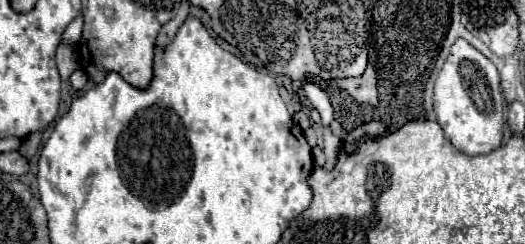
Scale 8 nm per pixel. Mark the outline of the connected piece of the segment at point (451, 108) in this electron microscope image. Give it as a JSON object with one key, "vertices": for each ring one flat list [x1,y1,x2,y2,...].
{"vertices":[[464,39,454,43,442,71,438,73,434,83,434,111,444,135,458,151,466,155,482,155,500,147,504,105,498,69,488,57,484,57]]}

